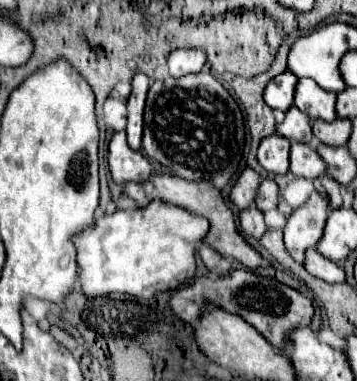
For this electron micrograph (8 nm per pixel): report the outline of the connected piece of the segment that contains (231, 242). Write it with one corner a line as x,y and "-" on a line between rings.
155,173
155,181
147,181
147,183
127,183
125,185
125,193
137,201
139,207
147,207
151,201
159,199
163,203
173,203
177,207
183,207
187,209
189,213
195,213
195,215
201,215
209,221
209,231
207,235
203,237
203,243
209,245
211,249
215,249
221,257
231,257
239,263
243,263
245,267
249,269
257,269
257,267
267,267
269,261
265,261
253,247
249,247
243,239
243,235
237,231
235,227
235,219
229,211
229,207
225,205
225,201
221,199
221,193
219,189
215,189
209,181
187,181
187,179
179,179
175,175
161,175
161,173

